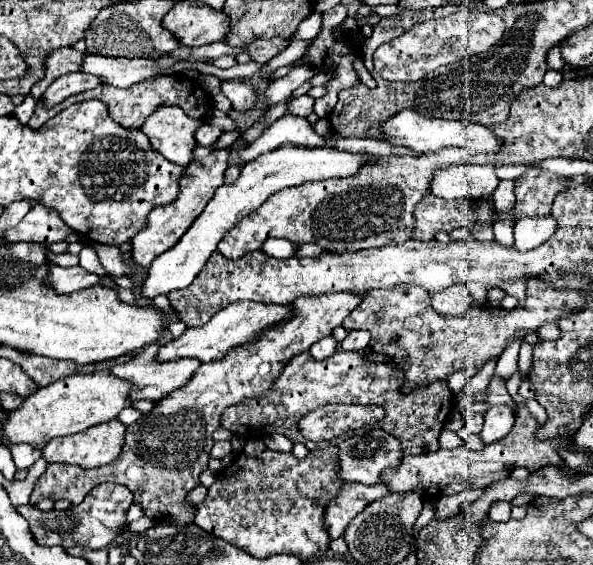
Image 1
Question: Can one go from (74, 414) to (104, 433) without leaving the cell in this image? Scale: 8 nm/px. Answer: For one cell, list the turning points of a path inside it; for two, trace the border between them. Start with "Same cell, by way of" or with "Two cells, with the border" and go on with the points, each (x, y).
Two cells, with the border (42, 450), (55, 438), (72, 436), (89, 428), (96, 427), (97, 424), (116, 419)

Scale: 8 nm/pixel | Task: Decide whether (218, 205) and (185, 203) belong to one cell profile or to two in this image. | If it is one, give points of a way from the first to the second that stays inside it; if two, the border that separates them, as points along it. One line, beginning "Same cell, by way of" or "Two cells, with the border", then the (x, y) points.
Two cells, with the border (177, 242), (181, 240), (183, 234), (191, 227), (191, 224), (201, 215), (209, 200), (215, 195), (217, 188), (220, 188), (224, 183)

